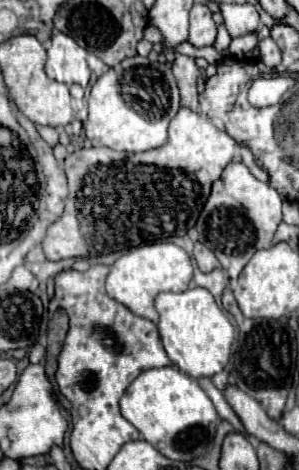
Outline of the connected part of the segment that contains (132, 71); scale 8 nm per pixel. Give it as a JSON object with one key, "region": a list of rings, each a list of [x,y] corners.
{"region":[[[135,55],[103,73],[89,95],[89,117],[83,124],[84,148],[109,147],[113,151],[149,151],[167,143],[169,121],[179,111],[179,87],[165,63]]]}

